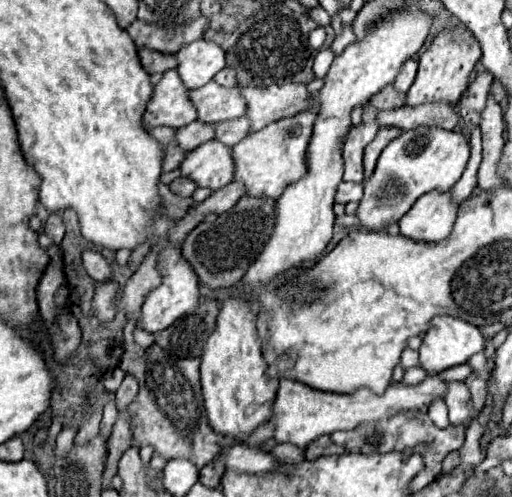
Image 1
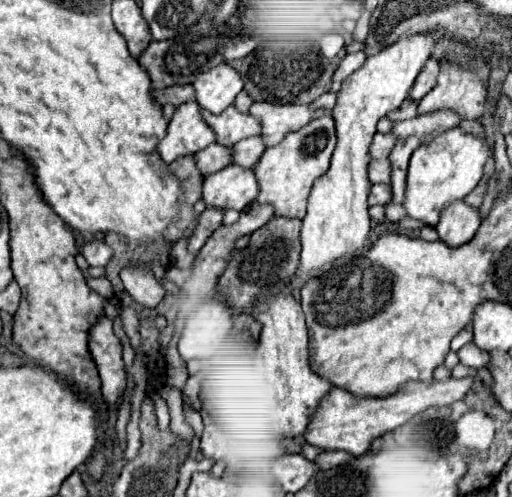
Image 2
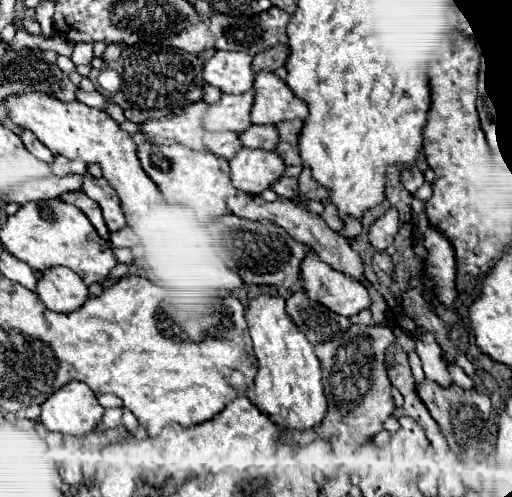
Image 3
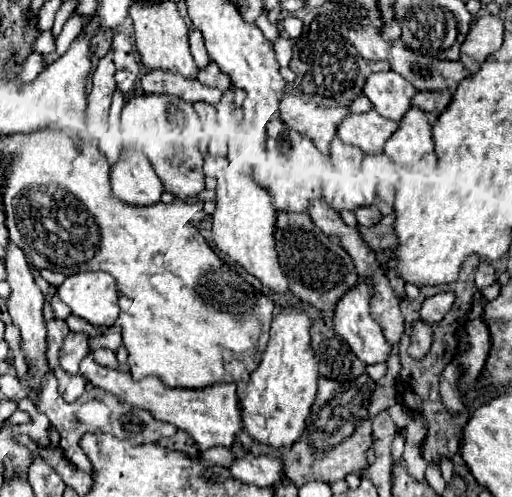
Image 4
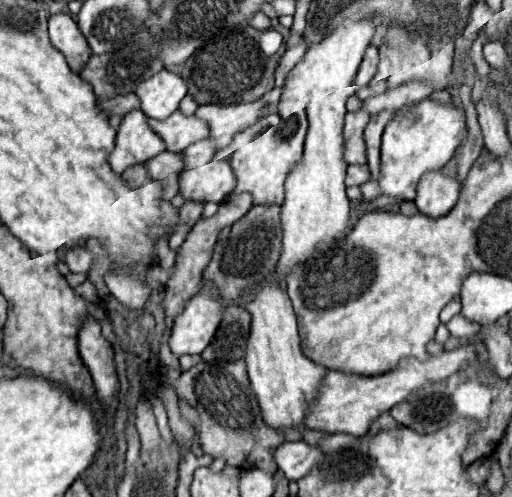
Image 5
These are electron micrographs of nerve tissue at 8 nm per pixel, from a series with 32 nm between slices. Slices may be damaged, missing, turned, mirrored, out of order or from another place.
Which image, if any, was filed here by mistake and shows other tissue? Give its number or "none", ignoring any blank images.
none

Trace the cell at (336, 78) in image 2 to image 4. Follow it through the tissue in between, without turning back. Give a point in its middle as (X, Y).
(269, 31)

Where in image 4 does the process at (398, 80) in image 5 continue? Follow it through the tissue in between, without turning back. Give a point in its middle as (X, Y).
(161, 38)

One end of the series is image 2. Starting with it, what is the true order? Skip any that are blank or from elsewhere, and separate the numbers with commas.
2, 5, 3, 4, 1

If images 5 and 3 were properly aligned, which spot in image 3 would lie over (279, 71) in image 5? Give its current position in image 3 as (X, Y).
(116, 109)

